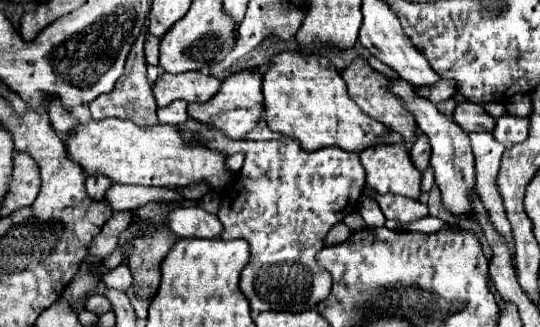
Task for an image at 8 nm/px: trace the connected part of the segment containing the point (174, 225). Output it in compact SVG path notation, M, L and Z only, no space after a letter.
M196 205L172 209L168 215L168 227L180 238L216 239L222 233L220 219Z

